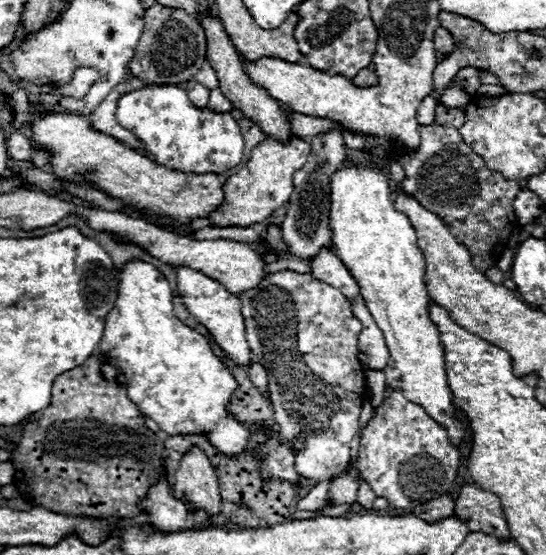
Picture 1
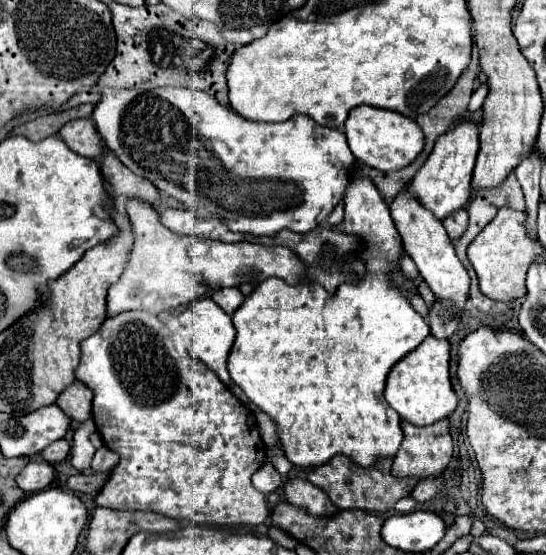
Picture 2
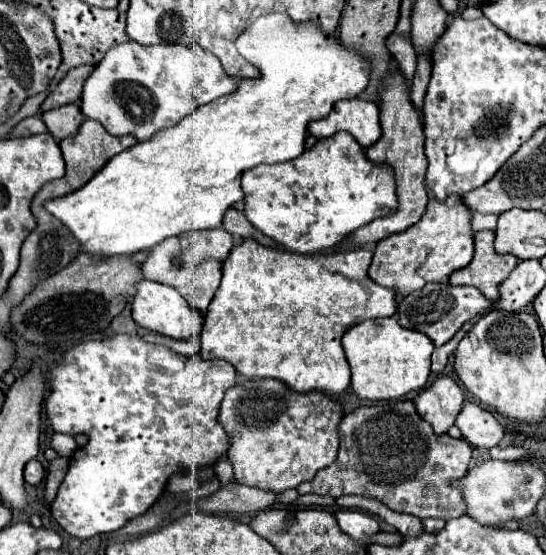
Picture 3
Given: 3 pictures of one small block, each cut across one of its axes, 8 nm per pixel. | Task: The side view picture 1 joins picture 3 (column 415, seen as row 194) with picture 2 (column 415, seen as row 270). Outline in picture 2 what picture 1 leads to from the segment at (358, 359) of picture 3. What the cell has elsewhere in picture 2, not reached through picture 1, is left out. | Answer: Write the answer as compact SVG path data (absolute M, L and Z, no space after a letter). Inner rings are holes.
M434 336L426 338L418 350L412 350L390 370L384 396L386 402L400 414L400 418L410 424L428 426L442 418L448 418L458 406L458 396L452 390L450 382L450 342L438 340Z

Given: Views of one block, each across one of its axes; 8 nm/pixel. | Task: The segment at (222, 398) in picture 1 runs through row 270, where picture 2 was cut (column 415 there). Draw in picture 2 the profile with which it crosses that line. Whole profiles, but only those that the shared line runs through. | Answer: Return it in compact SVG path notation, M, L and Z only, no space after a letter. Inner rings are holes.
M356 106L350 112L350 118L346 120L346 136L348 136L348 146L352 154L362 160L366 166L382 170L382 172L392 172L392 170L402 170L408 164L416 160L416 156L424 148L424 132L422 128L402 116L394 114L392 110L382 110L382 108L372 108L372 106Z

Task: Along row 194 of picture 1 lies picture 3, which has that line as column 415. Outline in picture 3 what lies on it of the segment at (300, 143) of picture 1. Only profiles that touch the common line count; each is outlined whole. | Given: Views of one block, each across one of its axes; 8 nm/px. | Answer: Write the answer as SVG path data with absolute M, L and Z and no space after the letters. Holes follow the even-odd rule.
M454 194L450 198L446 198L444 202L440 200L430 200L428 202L428 210L426 214L422 216L420 222L416 222L414 226L410 226L408 230L400 232L400 234L392 234L384 240L380 240L376 244L376 250L374 250L374 260L370 264L370 278L374 282L378 282L380 286L386 286L386 288L392 288L396 290L398 296L406 296L414 290L420 290L424 284L428 282L440 282L444 276L452 274L454 270L460 270L464 268L466 264L470 264L474 256L474 232L472 232L472 210L462 202L462 196L460 194Z

